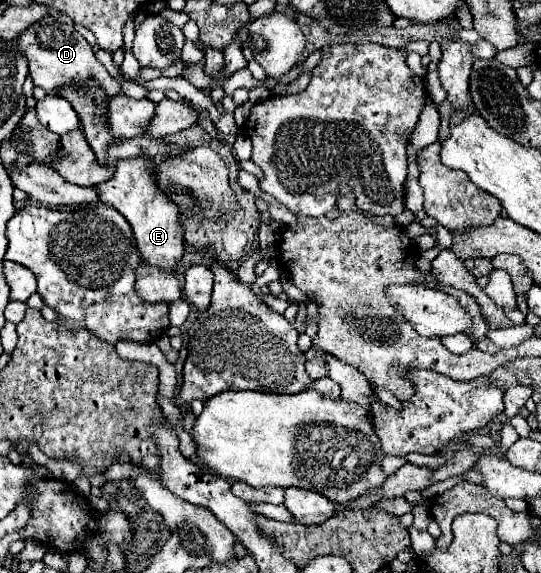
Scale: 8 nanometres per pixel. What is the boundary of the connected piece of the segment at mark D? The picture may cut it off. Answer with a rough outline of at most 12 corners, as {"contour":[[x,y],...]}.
{"contour":[[52,16],[18,36],[32,82],[46,92],[98,80],[120,94],[92,46]]}

